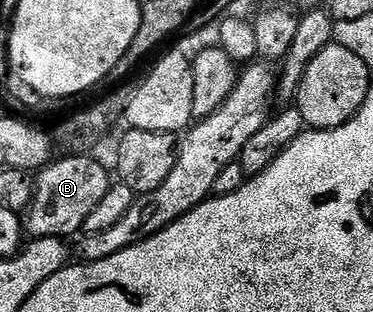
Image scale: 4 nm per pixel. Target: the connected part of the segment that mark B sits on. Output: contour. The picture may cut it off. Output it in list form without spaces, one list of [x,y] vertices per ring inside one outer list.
[[[64,155],[61,157],[61,161],[53,160],[44,169],[39,170],[35,178],[34,199],[26,214],[26,229],[33,238],[75,238],[83,230],[86,218],[92,214],[94,207],[98,207],[98,203],[114,183],[109,166],[107,169],[102,162],[95,161],[95,156]]]

